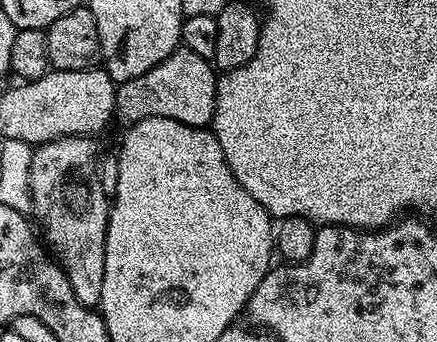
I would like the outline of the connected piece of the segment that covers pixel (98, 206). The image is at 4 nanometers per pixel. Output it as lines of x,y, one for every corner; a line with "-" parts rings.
82,134
44,142
33,149
30,164
31,213
36,214
38,226
40,221
39,229
42,234
44,229
43,237
70,280
74,296
78,296
83,306
93,308
99,307
102,300
110,205
109,195
104,194
98,184
96,164
102,157
102,150
96,147
96,142
95,137

